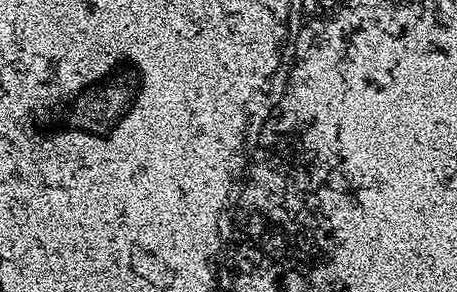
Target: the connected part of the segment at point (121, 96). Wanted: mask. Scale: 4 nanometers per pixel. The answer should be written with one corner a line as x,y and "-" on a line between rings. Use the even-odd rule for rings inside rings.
113,57
113,73
97,73
97,81
89,81
89,89
73,89
73,97
57,97
57,105
41,105
41,113
33,113
33,137
113,137
113,129
121,129
121,121
129,121
123,109
127,99
133,113
137,97
145,97
145,87
143,91
125,91
125,83
145,85
145,73
135,73
137,65
129,65
129,57

